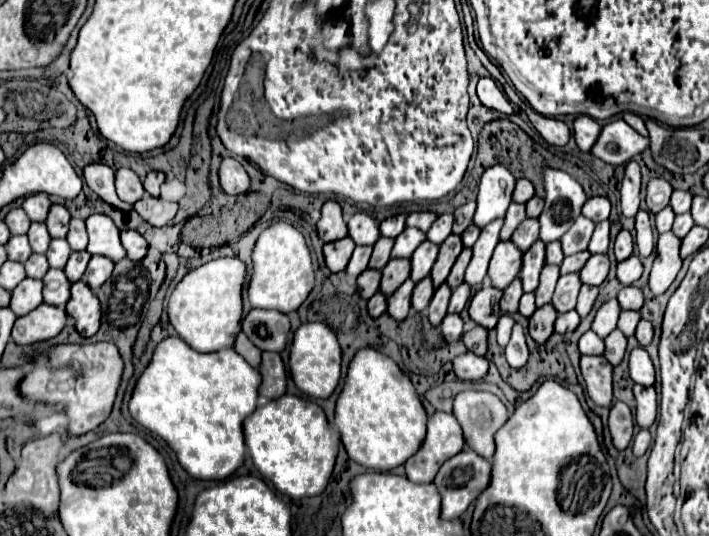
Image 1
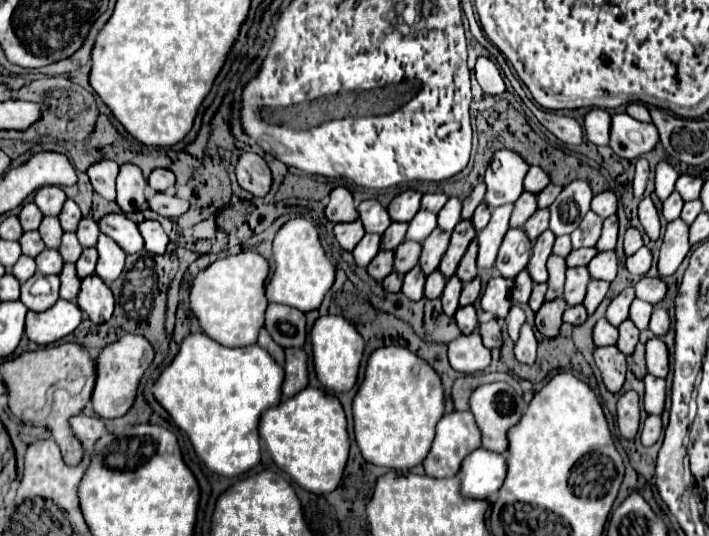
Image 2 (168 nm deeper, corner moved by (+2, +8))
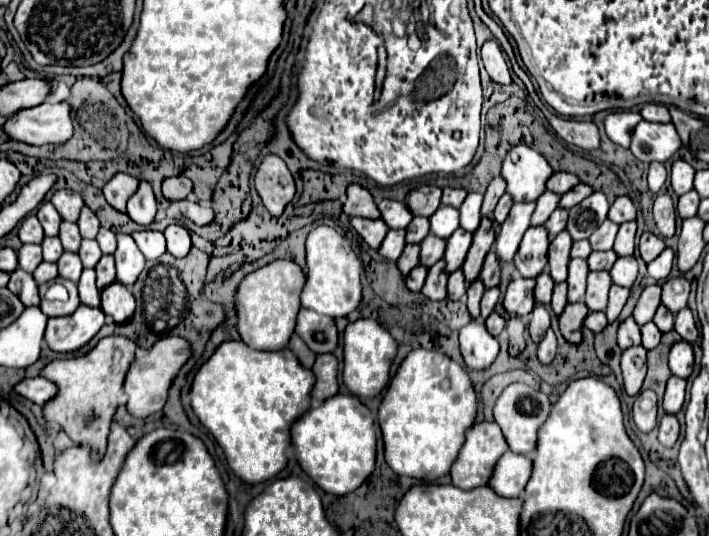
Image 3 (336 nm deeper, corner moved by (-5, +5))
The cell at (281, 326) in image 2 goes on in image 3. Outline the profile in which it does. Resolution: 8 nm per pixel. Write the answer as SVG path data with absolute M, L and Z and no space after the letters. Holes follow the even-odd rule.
M302 309L298 313L296 333L306 341L306 345L314 353L332 353L340 343L340 335L334 319L310 309Z

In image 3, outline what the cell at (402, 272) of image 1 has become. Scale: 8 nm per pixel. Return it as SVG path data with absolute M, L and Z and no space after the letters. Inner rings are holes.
M428 235L420 243L420 247L422 247L422 251L420 251L420 263L426 265L426 267L432 267L436 261L440 261L442 255L444 255L444 243L446 243L444 239Z

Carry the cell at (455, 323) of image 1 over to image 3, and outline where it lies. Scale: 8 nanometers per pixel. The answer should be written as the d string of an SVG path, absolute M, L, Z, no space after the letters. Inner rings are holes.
M492 313L492 315L486 319L486 327L488 327L490 335L498 337L498 335L504 331L504 327L506 327L506 319L504 319L502 315L498 315L498 313Z

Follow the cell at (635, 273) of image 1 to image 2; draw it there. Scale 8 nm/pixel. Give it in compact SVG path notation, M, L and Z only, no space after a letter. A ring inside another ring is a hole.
M643 246L643 248L639 248L633 256L627 256L625 266L627 266L627 270L629 270L631 274L643 276L643 274L649 270L649 266L651 266L651 252L649 252L649 248Z

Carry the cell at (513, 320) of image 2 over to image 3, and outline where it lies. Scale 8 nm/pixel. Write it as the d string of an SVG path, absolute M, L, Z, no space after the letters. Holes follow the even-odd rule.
M536 303L534 311L530 315L530 323L528 323L528 331L530 331L532 341L540 343L540 339L544 339L548 329L550 329L550 311L546 305Z

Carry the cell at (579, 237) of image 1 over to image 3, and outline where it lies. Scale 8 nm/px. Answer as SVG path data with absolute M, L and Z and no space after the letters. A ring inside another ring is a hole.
M604 221L590 237L590 243L592 243L592 249L594 251L608 251L612 249L614 245L614 239L616 239L616 233L618 233L618 225L612 223L612 221Z

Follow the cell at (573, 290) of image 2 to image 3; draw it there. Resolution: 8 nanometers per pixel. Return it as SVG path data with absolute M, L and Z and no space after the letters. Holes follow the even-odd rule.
M592 271L588 275L586 305L590 311L604 311L604 307L608 305L610 285L612 285L612 277L608 271Z

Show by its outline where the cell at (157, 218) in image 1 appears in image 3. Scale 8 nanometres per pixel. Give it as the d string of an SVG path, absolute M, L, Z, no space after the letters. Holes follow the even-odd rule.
M178 201L178 207L180 207L182 215L188 217L190 221L194 221L196 225L212 223L214 211L208 205L200 205L200 203L192 203L192 201Z

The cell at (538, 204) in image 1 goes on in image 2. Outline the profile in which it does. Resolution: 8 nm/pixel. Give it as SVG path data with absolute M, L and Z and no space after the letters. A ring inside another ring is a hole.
M549 184L547 188L543 188L539 194L537 194L537 206L539 208L549 208L551 206L551 202L557 198L557 194L561 192L561 188L559 186L553 186L553 184Z

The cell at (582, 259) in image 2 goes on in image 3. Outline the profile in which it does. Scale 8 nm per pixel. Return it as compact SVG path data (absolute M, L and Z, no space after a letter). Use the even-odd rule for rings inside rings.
M610 249L610 251L604 251L604 253L592 253L588 257L588 267L590 271L610 271L612 269L612 263L616 263L618 255Z

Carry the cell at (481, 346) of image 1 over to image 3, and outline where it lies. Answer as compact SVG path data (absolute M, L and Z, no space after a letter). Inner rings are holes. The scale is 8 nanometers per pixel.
M512 315L508 319L506 333L510 337L510 355L518 357L524 351L524 347L526 347L526 323L522 321L522 317Z

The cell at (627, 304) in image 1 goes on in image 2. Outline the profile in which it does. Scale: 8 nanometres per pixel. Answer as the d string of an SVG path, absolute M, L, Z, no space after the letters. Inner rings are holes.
M641 278L635 286L635 298L645 300L649 304L657 304L659 300L665 298L667 292L667 284L661 278Z

